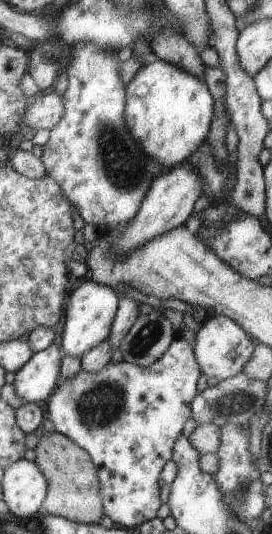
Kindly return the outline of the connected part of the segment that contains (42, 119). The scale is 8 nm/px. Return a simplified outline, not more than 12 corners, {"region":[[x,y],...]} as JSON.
{"region":[[64,96],[31,99],[22,126],[52,131],[63,120]]}

